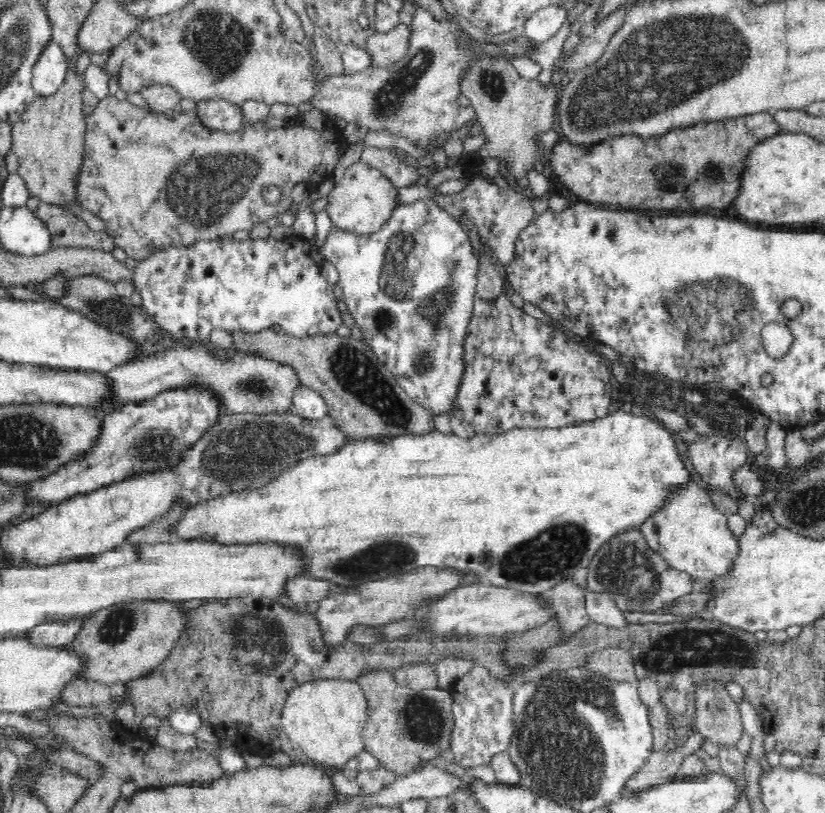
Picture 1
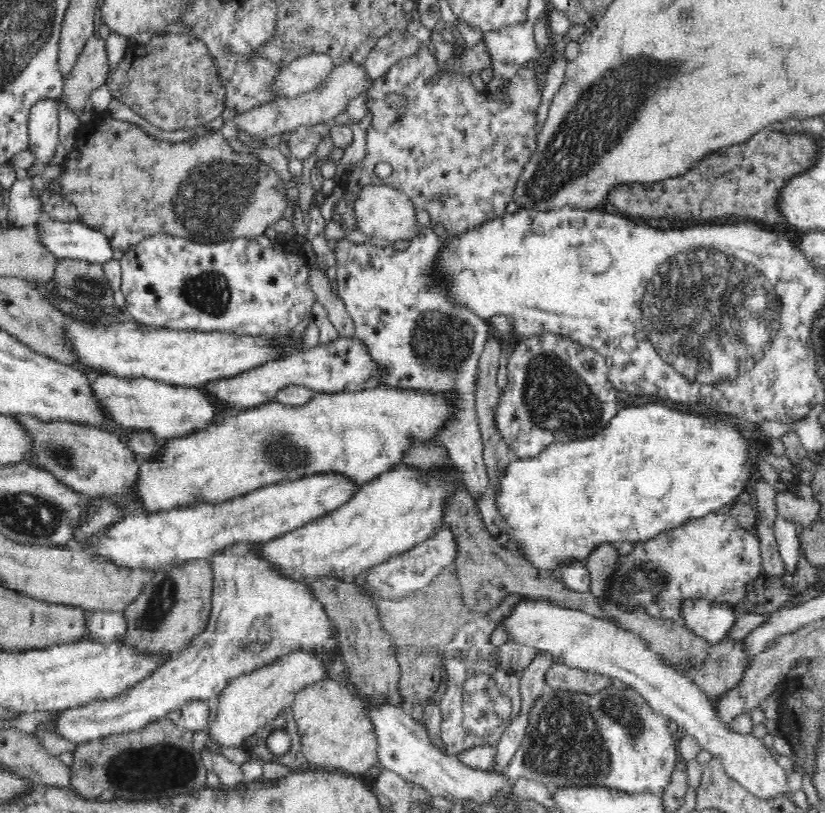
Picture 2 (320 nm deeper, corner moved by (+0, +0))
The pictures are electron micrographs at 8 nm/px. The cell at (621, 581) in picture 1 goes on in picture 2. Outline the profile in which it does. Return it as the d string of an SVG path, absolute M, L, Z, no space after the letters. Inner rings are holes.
M684 597L677 608L681 622L708 642L720 643L727 638L735 614L721 602L700 597Z

